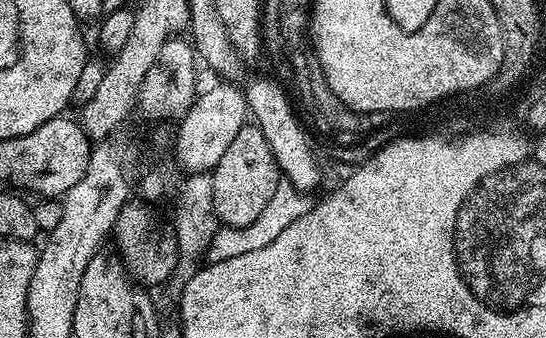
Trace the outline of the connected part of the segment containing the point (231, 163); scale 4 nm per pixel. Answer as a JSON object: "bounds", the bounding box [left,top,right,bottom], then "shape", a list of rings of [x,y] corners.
{"bounds":[212,121,280,229],"shape":[[[247,121],[212,170],[212,193],[219,224],[230,229],[247,227],[260,217],[264,205],[272,201],[280,182],[280,172],[272,157],[272,149],[257,123]]]}

